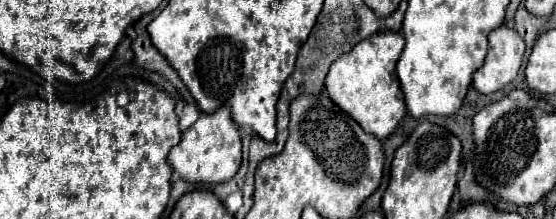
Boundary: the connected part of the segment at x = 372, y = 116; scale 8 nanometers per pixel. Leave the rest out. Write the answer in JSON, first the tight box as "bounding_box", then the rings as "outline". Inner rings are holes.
{"bounding_box":[325,30,407,140],"outline":[[[385,30],[379,34],[371,34],[369,38],[359,42],[351,52],[339,56],[325,78],[329,98],[349,116],[353,116],[353,120],[357,120],[365,132],[371,132],[379,140],[391,136],[407,114],[401,84],[395,72],[403,46],[405,40],[399,32]]]}

